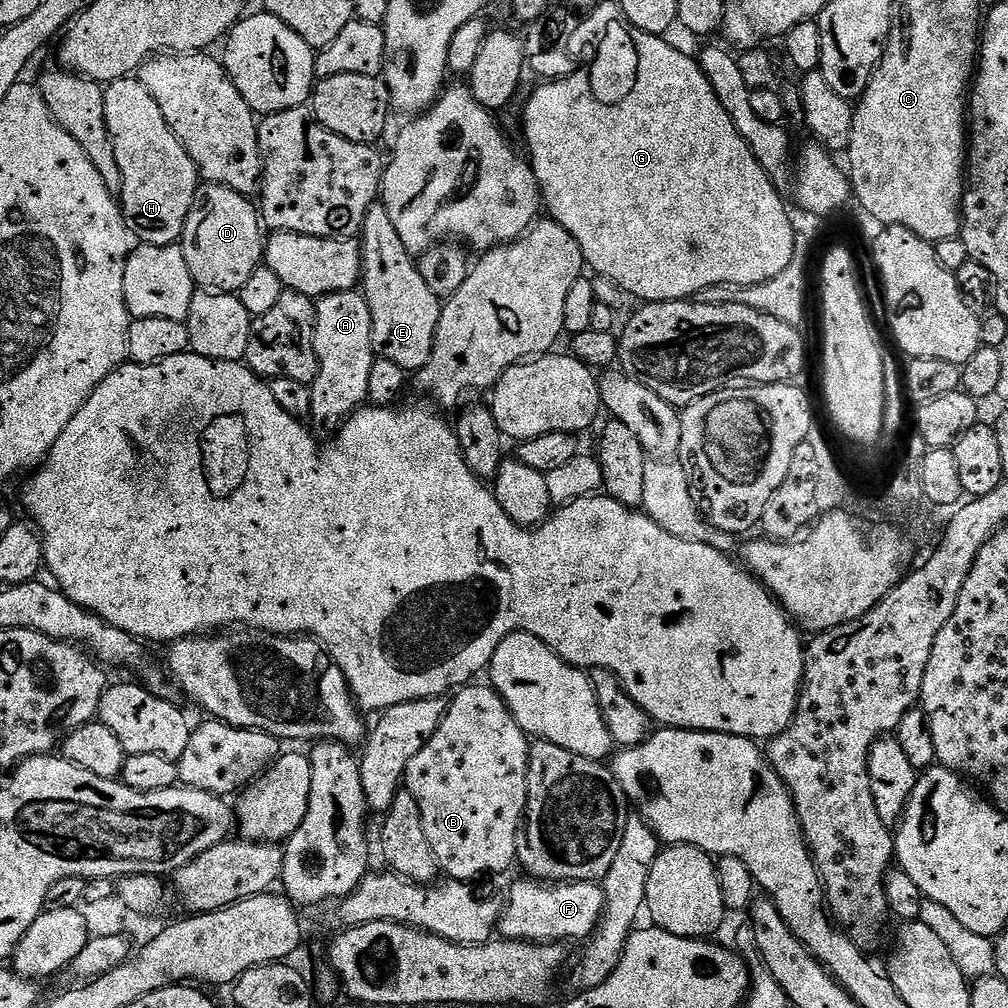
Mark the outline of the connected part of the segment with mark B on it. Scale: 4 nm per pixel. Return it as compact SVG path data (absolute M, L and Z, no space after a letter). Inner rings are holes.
M472 682L451 697L448 712L436 733L410 758L403 787L414 794L422 814L422 826L445 877L476 882L487 872L504 872L518 860L518 841L528 811L528 750L530 737L518 726L512 711L495 688Z

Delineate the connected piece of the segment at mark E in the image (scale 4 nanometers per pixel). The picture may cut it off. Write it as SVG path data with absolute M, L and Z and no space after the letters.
M383 203L373 204L364 220L360 241L362 261L362 295L372 315L371 351L379 358L387 358L409 374L419 373L430 362L438 318L442 307L441 297L426 286L413 253L406 250L394 222L386 214Z

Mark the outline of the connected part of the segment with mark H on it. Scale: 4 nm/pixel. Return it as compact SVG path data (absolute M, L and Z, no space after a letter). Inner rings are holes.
M136 78L114 80L104 88L106 126L114 142L114 158L122 170L118 203L133 237L142 244L166 246L183 237L184 223L202 177L182 142L170 130L158 102Z

